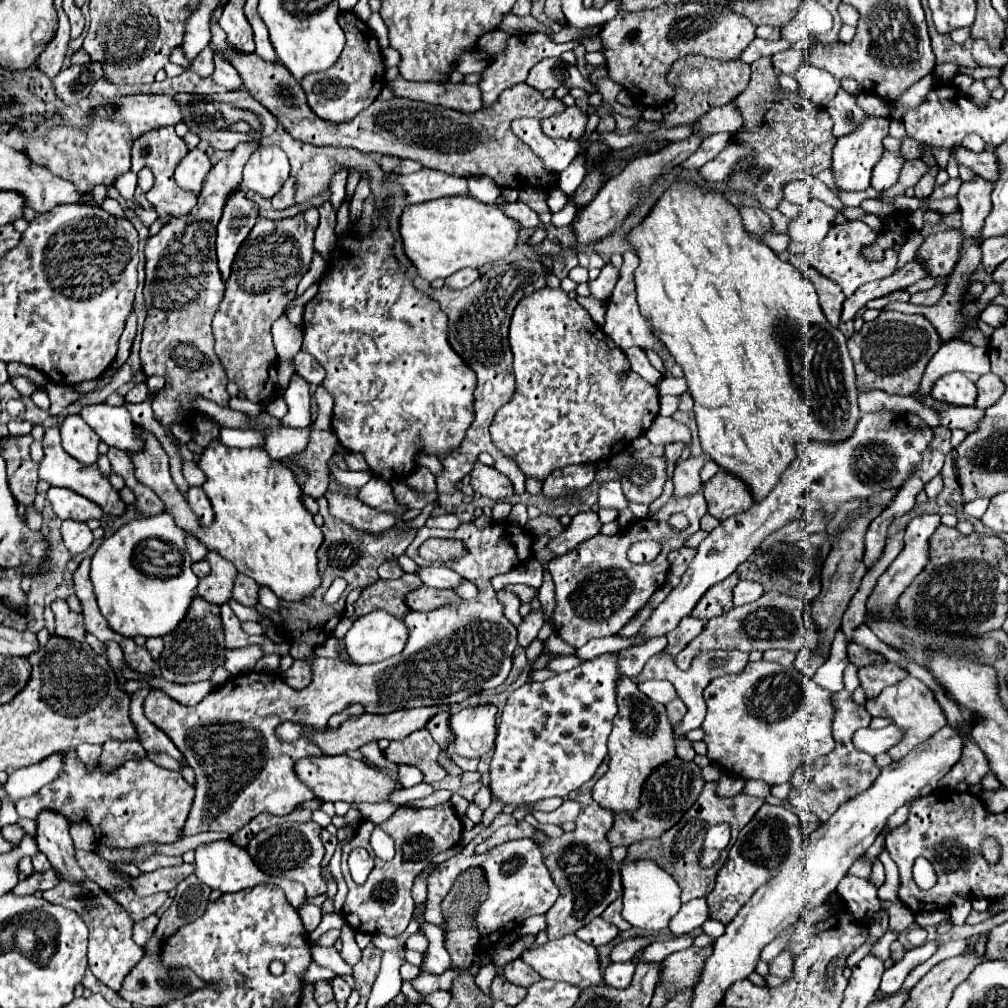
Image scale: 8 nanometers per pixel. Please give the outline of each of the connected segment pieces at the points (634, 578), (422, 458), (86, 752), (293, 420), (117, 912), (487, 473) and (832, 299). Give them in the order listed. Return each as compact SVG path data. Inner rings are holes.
M699 490L691 496L683 496L683 498L671 496L667 500L667 504L663 504L655 514L651 514L647 518L647 528L643 522L635 522L615 536L597 534L597 536L581 542L569 554L551 560L547 564L547 570L555 584L557 606L555 606L553 618L555 618L557 634L573 648L581 648L583 644L589 642L589 638L603 638L603 636L617 634L637 614L637 610L647 604L651 594L663 586L667 570L669 570L667 554L671 550L681 548L685 538L699 530L699 520L705 516L705 512L707 512L707 504L705 504L703 490ZM673 512L683 512L689 518L691 526L683 534L675 536L673 540L665 540L663 552L653 562L649 562L649 564L629 562L627 550L633 542L647 540L647 538L665 538L665 534L669 530L667 518Z
M419 452L419 454L415 456L415 464L429 468L433 474L439 474L439 470L441 470L441 462L437 460L437 456L427 454L427 452Z
M81 744L81 746L77 746L77 754L79 754L79 760L83 760L83 764L85 764L85 766L95 766L95 764L99 764L101 746Z
M293 376L289 388L283 394L287 402L287 416L281 418L283 426L289 428L311 428L311 394L309 394L309 384L301 376Z
M87 880L79 886L67 886L67 882L59 882L55 888L43 892L43 898L51 904L61 904L65 908L75 910L81 920L89 928L89 968L91 972L111 990L119 992L125 976L139 964L145 956L145 950L133 942L133 922L127 918L127 912L121 906L115 906L109 894L103 894L95 882Z
M475 462L471 470L471 486L475 492L481 496L487 496L491 500L501 500L505 496L513 496L513 486L511 480L503 478L493 466L485 466L481 462Z
M789 254L789 262L815 286L819 294L819 304L823 308L825 318L831 322L831 326L839 326L841 306L845 300L845 294L839 290L839 286L835 286L835 282L831 282L829 278L823 278L823 274L819 274L815 268L811 268L803 258L803 254Z

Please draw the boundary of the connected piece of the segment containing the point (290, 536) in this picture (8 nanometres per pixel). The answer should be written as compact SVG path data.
M139 426L137 430L147 438L147 450L143 450L143 454L131 454L137 468L135 476L163 500L165 510L179 528L203 542L209 552L215 550L229 560L239 574L253 578L259 586L267 586L281 600L301 602L321 586L317 550L323 544L323 532L315 526L313 516L301 502L301 486L295 474L283 462L271 460L269 454L259 448L227 448L215 438L199 460L199 468L207 476L203 490L215 510L215 522L203 528L171 480L169 458L159 446L159 440Z

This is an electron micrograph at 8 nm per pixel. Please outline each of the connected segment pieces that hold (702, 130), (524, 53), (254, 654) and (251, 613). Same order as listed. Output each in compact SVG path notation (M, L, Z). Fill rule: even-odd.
M729 102L727 106L721 108L711 108L707 114L703 114L697 124L693 126L693 134L699 134L701 138L705 138L707 134L717 134L717 132L729 132L733 134L739 126L743 124L743 118L739 114L739 110L735 108L733 102Z
M521 34L521 36L511 36L509 38L509 44L507 44L507 50L505 54L501 56L495 56L491 66L483 72L483 80L479 82L479 88L481 88L481 94L483 94L483 106L489 106L491 102L495 102L495 98L507 90L507 88L513 88L515 84L521 84L527 80L527 74L529 70L541 62L543 58L559 58L565 50L573 50L577 46L577 42L567 42L567 44L557 44L553 42L551 38L543 36L543 34Z
M247 646L247 648L241 648L241 650L227 650L225 652L225 668L233 676L239 676L239 674L245 674L245 672L251 672L259 658L263 658L261 646Z
M231 600L229 602L229 606L233 608L233 612L241 618L241 620L261 620L261 614L255 610L255 608L243 608L239 602L235 602L235 600Z

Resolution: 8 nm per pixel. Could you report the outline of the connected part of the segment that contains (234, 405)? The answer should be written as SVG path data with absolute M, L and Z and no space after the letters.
M237 398L232 399L230 401L230 407L232 409L240 409L241 412L244 412L251 417L256 417L263 412L263 409L258 403L253 403L246 398L240 398L240 401L238 401Z

